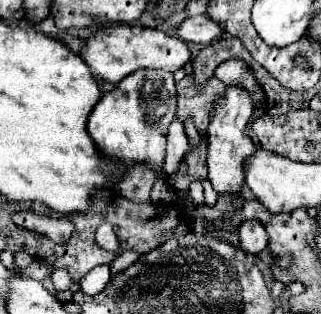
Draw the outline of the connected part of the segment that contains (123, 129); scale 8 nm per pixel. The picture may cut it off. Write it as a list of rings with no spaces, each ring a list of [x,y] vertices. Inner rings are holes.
[[[139,69],[127,79],[121,79],[113,91],[101,95],[93,107],[87,123],[87,131],[105,157],[133,165],[137,161],[161,171],[165,159],[165,135],[167,127],[175,119],[177,89],[171,71]]]

